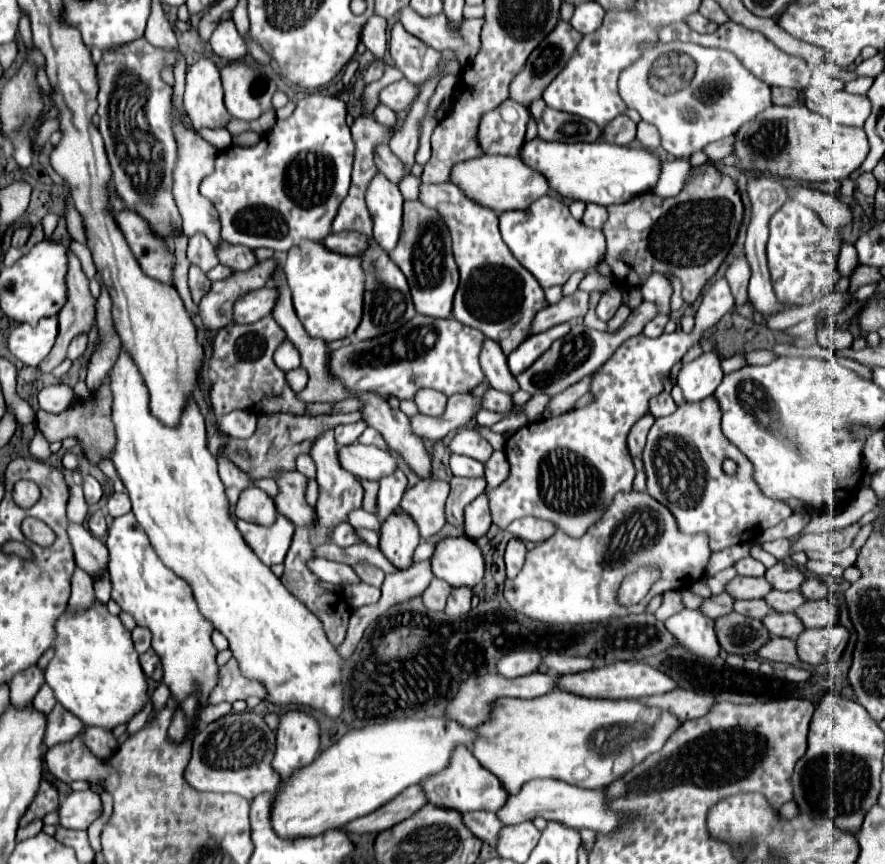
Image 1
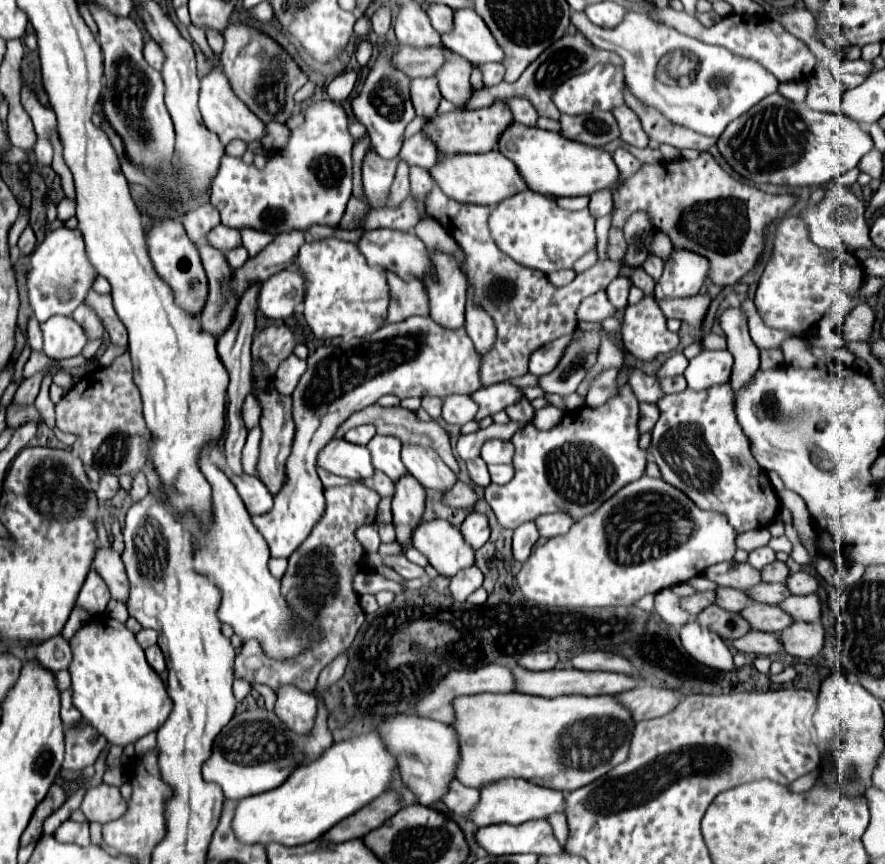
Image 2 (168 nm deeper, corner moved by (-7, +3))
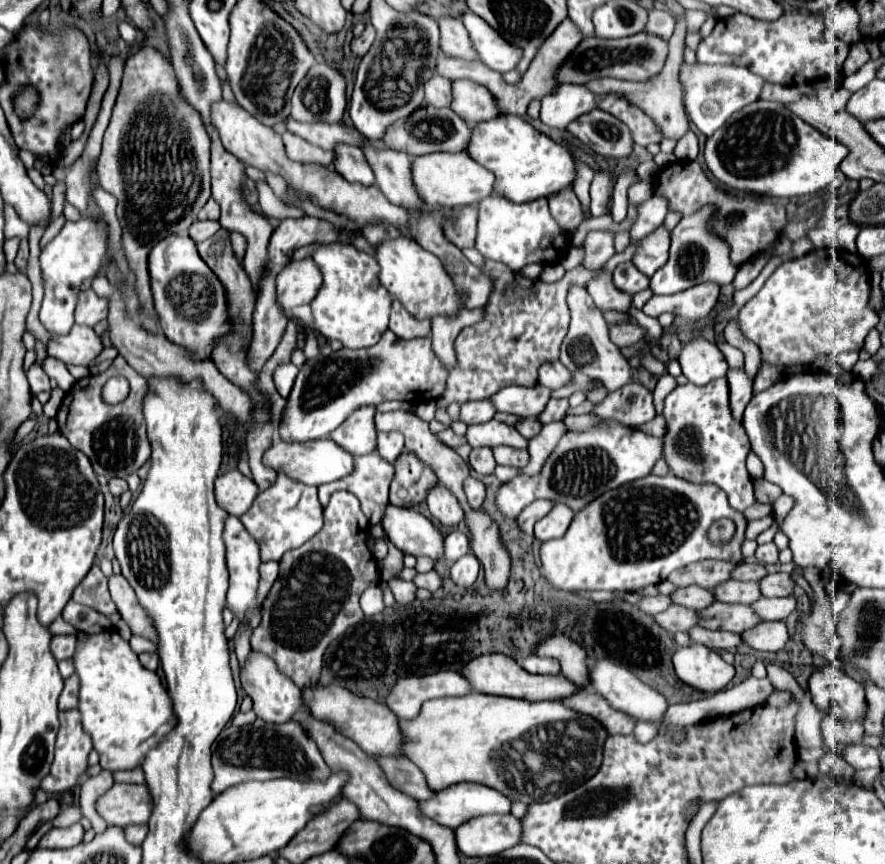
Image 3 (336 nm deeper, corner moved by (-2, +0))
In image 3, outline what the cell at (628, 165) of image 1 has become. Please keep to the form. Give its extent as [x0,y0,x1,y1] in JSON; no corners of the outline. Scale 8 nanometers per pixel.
[466,116,576,202]

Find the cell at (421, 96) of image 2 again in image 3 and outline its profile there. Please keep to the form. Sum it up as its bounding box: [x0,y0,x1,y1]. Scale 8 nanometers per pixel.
[424,76,452,108]

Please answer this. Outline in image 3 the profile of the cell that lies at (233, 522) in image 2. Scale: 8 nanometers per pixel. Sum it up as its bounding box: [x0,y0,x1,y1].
[224,516,260,618]

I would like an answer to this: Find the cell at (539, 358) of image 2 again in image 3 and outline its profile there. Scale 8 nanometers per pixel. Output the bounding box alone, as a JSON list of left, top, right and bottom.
[538,362,572,390]

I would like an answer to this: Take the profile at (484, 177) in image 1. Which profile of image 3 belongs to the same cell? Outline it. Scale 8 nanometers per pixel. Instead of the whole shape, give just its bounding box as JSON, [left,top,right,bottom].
[412,152,494,210]

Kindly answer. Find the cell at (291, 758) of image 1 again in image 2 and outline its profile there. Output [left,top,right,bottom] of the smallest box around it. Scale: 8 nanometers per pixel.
[275,685,317,733]

